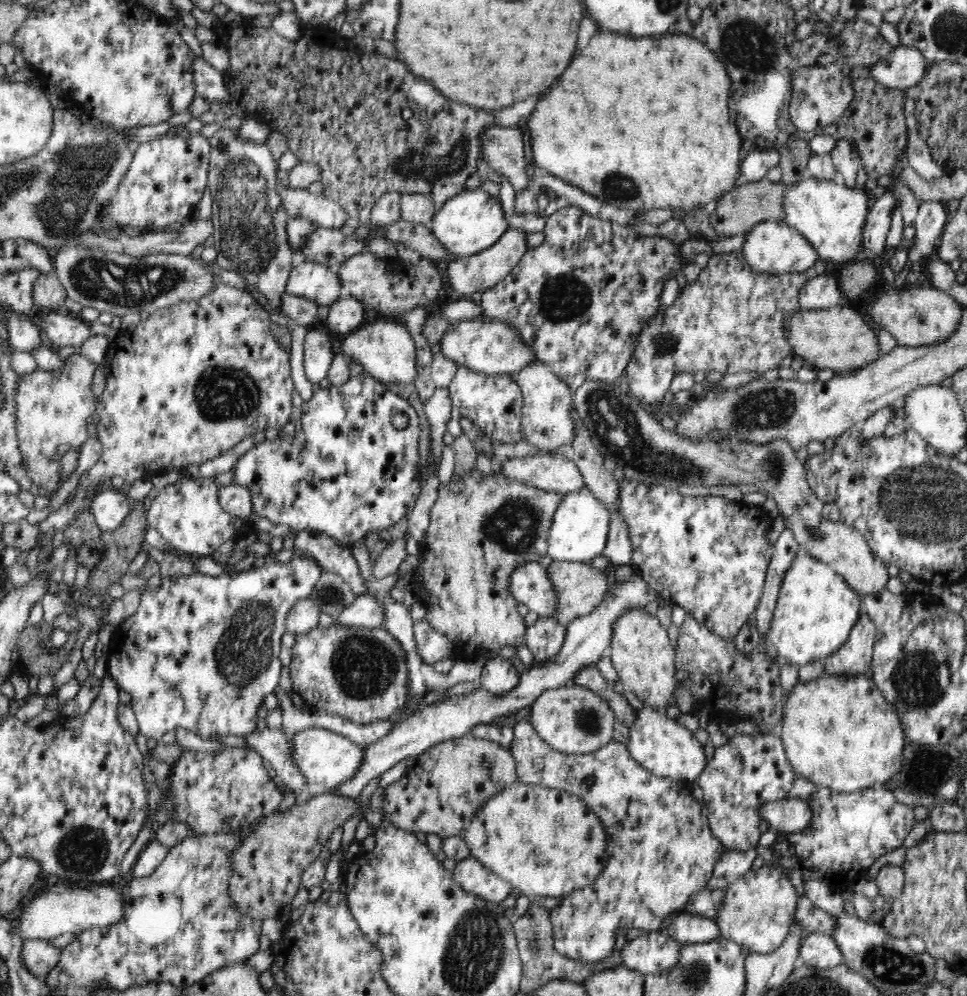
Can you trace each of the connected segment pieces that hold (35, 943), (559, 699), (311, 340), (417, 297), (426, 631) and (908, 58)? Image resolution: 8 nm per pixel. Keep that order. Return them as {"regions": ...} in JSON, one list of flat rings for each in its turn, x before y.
{"regions":[[[26,939,22,947,24,965,42,980,45,974,54,968,58,954,59,948,56,948,49,939]],[[574,682,545,690,531,705,531,722,539,738,556,751,567,755,585,755,608,744,614,732,615,714,610,705,590,687]],[[311,329,304,335,304,371,312,384,318,384,328,374,334,359,334,348,330,336,317,329]],[[365,251,347,257,336,269,339,286,345,295,357,298,388,318,400,318,404,312,410,312,416,307,430,307,438,300,444,286,440,270,434,266,432,259,426,257,420,257,416,262,405,263,401,272,392,274,386,269,385,260]],[[423,618,413,621,413,633,417,653,426,665,434,665,445,658,453,657,453,643,430,626]],[[896,47,870,68,870,74,888,88,910,88,923,78,928,60,914,47]]]}

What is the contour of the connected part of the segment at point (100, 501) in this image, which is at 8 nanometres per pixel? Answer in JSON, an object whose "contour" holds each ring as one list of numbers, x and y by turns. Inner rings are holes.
{"contour":[[106,487,92,498,89,510,102,532,112,532,124,522,131,507,128,497,115,488]]}

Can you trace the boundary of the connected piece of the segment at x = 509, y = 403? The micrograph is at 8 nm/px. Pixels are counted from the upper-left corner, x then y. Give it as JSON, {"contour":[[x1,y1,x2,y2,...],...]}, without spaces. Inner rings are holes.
{"contour":[[459,367,448,390,461,417,472,420,488,438,496,439,503,444,518,444,526,440,525,430,522,429,524,397,515,378]]}

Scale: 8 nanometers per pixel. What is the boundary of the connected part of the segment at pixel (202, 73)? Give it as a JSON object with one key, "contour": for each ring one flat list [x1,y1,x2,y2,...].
{"contour":[[195,56,194,62,192,62,192,72,195,92,198,95,208,97,209,100,223,101,227,99,227,92,223,88,223,78,220,71,214,69,203,58]]}

